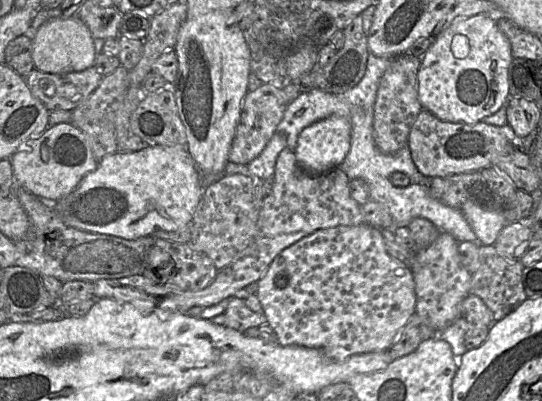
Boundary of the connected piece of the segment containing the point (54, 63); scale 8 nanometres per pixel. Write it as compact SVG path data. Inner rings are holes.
M57 17L43 23L32 40L34 68L45 73L60 74L83 71L93 67L96 53L94 38L87 26L77 17Z

